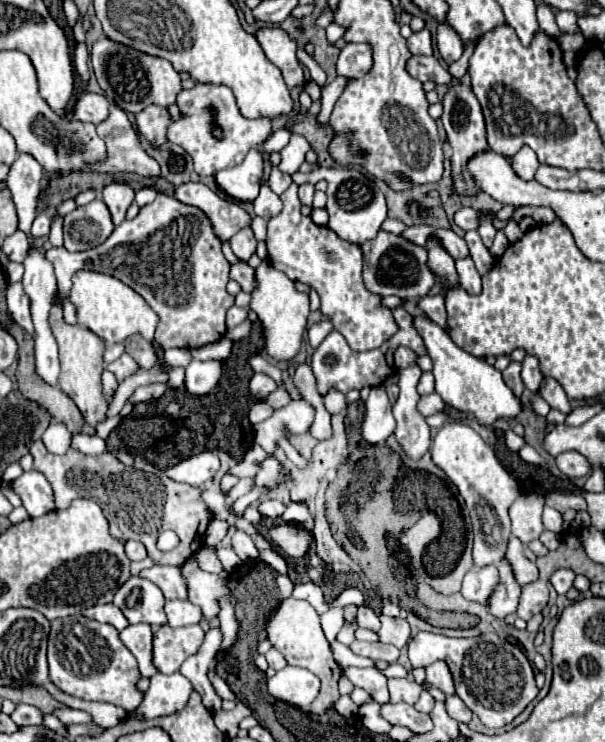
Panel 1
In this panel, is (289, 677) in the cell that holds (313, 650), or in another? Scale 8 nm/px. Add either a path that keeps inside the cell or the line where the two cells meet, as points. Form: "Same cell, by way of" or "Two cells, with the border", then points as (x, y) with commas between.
Two cells, with the border (288, 665), (307, 669), (321, 681), (319, 695), (311, 704), (309, 712)

